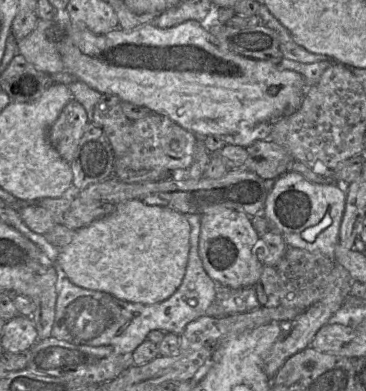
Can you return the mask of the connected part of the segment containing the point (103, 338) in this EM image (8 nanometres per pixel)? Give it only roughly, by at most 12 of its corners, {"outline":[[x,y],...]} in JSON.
{"outline":[[191,227],[185,275],[151,305],[73,284],[56,267],[51,337],[131,355],[151,331],[180,336],[206,316],[216,283]]}

